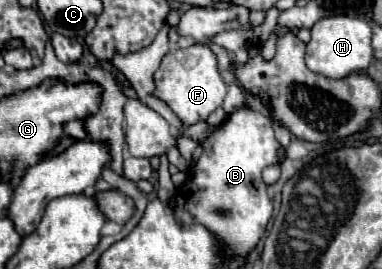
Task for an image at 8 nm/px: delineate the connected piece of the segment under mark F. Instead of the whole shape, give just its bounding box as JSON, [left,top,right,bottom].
[155,44,227,126]

